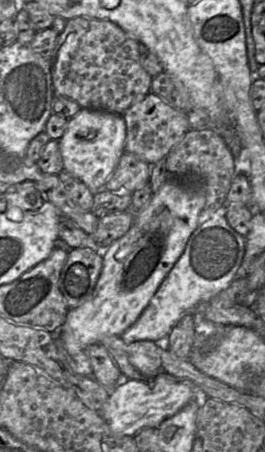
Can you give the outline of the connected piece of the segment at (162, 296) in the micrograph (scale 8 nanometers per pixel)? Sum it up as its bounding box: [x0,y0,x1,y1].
[120,212,245,343]

